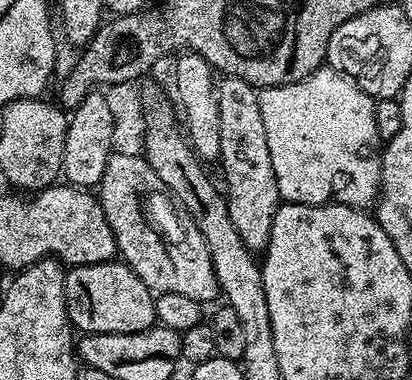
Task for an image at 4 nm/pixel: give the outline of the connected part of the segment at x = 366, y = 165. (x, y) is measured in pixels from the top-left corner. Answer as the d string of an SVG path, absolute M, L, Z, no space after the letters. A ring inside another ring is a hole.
M322 68L295 84L262 89L260 95L267 148L271 148L275 180L285 202L312 206L341 202L358 208L369 208L376 203L381 189L383 140L375 128L374 99L360 90L352 78L332 68Z

